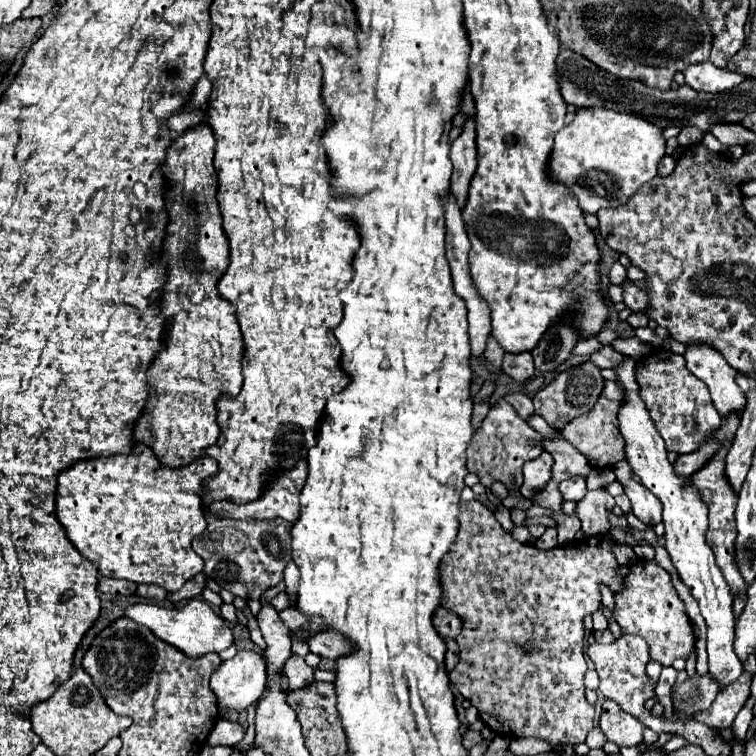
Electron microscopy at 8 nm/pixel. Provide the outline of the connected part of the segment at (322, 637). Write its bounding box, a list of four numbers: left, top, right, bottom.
[306,629,350,659]

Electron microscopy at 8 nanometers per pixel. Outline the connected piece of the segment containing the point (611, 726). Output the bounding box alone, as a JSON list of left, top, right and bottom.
[600,699,642,745]

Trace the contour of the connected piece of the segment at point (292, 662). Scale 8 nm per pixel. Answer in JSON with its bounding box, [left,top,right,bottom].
[284,655,314,689]

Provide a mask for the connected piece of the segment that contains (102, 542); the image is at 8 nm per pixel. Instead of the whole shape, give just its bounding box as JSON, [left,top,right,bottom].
[56,443,218,591]

